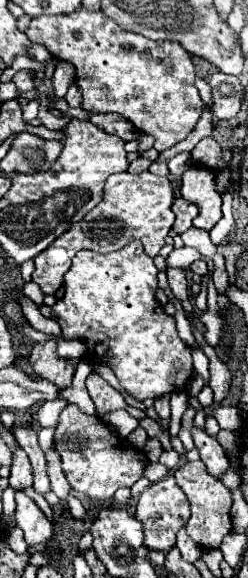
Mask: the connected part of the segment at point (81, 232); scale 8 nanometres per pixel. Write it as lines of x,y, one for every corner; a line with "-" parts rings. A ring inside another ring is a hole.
144,171
140,175
132,173
116,173
108,177
108,189
100,205
90,211
90,221
80,221
68,229
68,233
60,235
40,257
34,259
36,269
32,273
32,281
40,285
44,295
56,295
60,285
64,283
64,273
72,265
72,257
80,249
92,249
96,253
110,253
122,249
130,241
142,241
144,253
148,257
156,257
158,251
166,245
168,231
174,225
174,213
170,211
172,205
172,189
168,177
152,175

